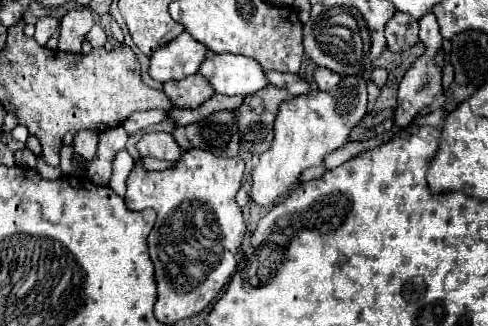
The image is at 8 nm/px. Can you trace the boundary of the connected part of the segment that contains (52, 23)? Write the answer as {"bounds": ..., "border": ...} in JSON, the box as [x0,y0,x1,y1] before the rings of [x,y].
{"bounds":[34,16,58,46],"border":[[[52,16],[40,18],[40,20],[36,22],[36,34],[34,34],[36,42],[42,44],[42,46],[46,46],[46,42],[48,42],[48,38],[54,34],[56,26],[58,26],[58,20],[56,20],[56,18],[52,18]]]}

